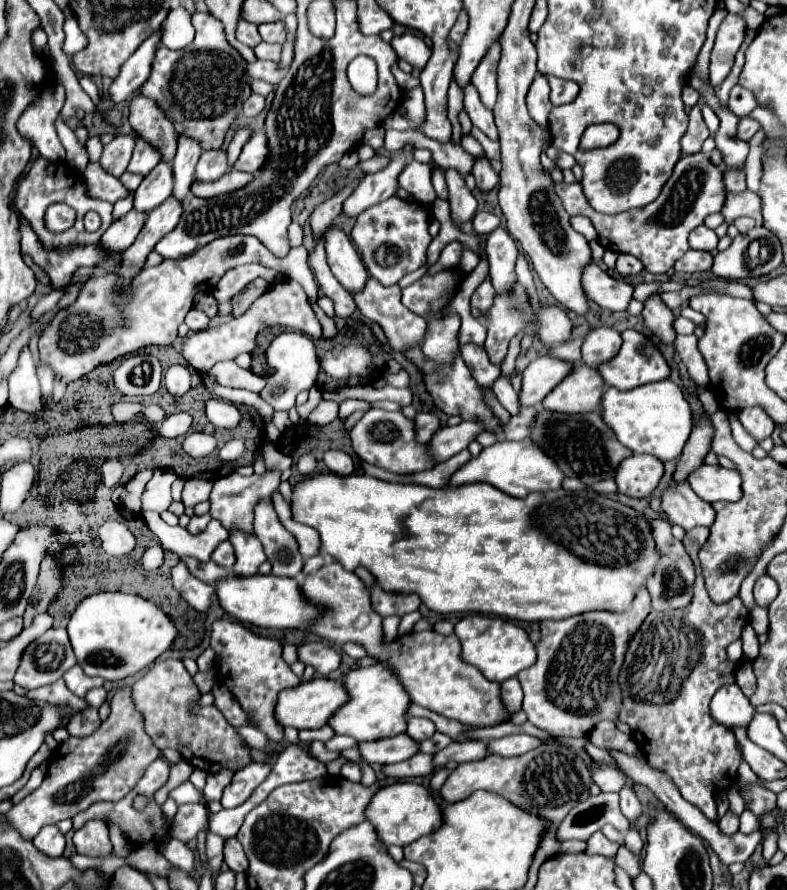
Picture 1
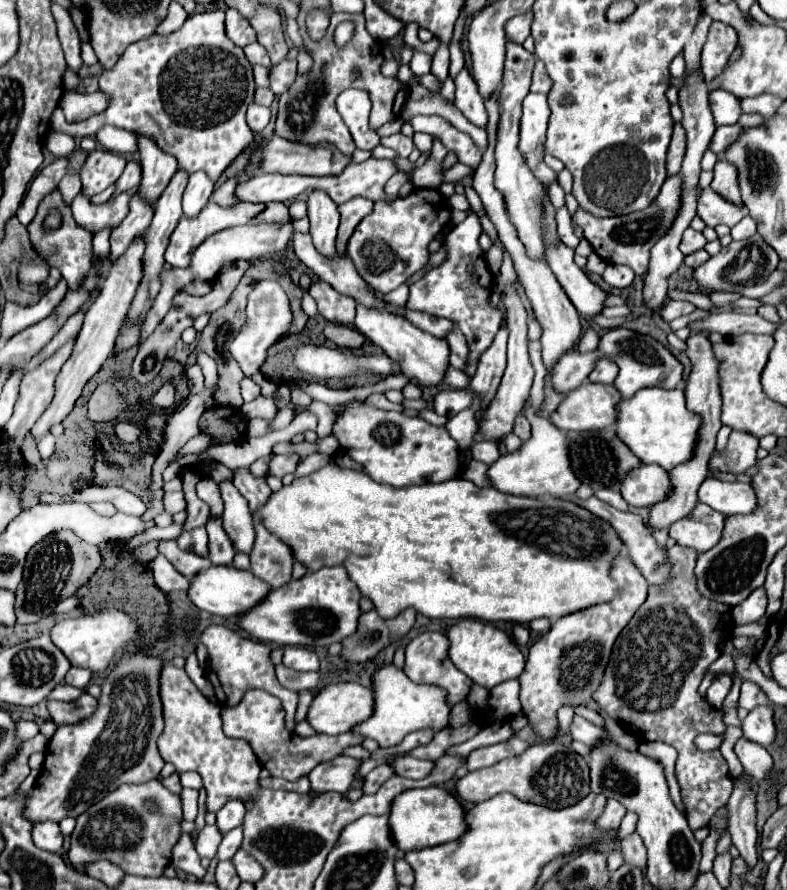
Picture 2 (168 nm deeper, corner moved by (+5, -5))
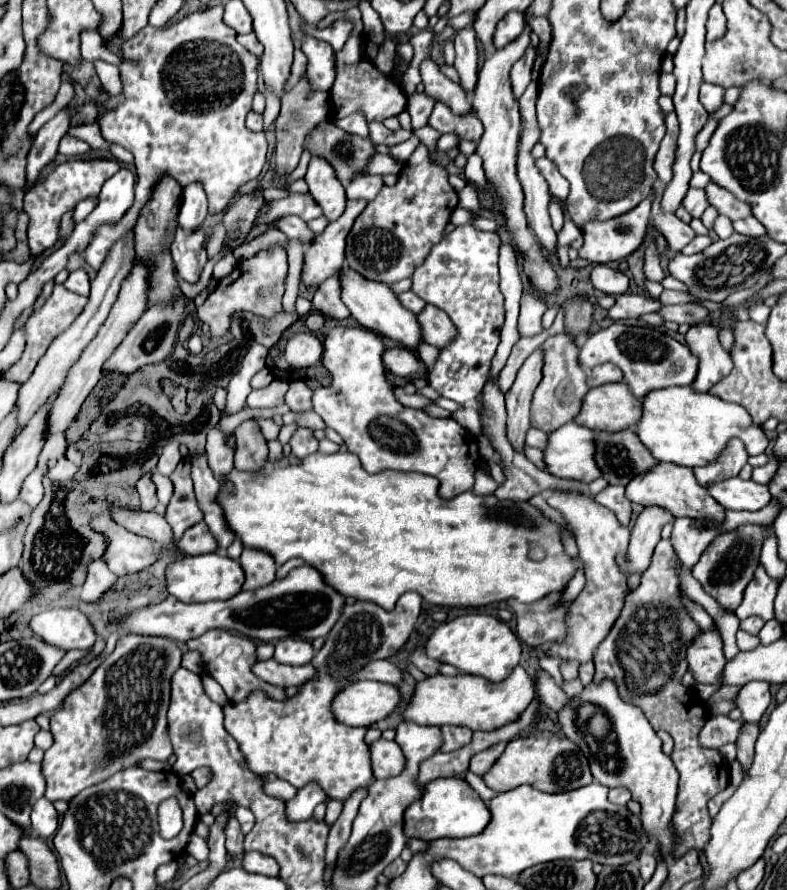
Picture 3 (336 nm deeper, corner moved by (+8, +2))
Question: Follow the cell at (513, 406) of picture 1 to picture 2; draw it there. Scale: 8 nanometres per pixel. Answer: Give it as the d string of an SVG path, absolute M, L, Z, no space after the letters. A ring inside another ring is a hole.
M518 414L518 418L516 418L516 422L514 422L514 430L512 430L520 440L528 440L530 438L530 422L522 416L522 414Z

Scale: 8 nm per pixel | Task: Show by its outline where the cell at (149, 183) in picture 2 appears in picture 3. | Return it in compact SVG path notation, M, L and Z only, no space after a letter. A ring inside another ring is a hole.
M163 175L159 177L159 181L155 183L155 189L151 191L149 201L143 205L137 225L135 225L135 251L139 259L147 259L153 265L153 273L151 273L151 289L149 289L149 305L153 305L155 301L171 301L171 297L175 297L175 293L181 293L177 287L177 281L173 277L173 261L169 255L169 243L173 241L173 233L175 233L175 217L179 213L179 205L181 205L181 187L175 179L171 179L171 175Z

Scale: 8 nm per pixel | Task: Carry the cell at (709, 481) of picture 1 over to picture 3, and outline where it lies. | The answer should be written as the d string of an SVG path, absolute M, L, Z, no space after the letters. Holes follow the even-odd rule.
M739 477L711 483L709 493L719 505L733 511L759 511L771 501L767 485L759 485L751 479L743 481Z

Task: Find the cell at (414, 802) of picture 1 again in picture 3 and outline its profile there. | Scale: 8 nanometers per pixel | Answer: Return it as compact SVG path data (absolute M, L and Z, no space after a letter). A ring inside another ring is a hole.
M461 777L435 779L425 785L423 795L405 809L405 835L409 839L433 841L443 837L469 837L481 833L487 827L491 815L487 813L485 801L469 787Z

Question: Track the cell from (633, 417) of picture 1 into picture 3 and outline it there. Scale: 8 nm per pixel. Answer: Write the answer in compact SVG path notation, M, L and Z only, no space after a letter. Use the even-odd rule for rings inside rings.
M667 387L653 389L641 399L641 403L643 413L635 425L635 433L657 461L669 461L685 467L707 465L715 461L731 437L739 437L749 455L759 455L769 445L765 431L751 425L747 409L719 401L711 393L695 393L691 387Z

